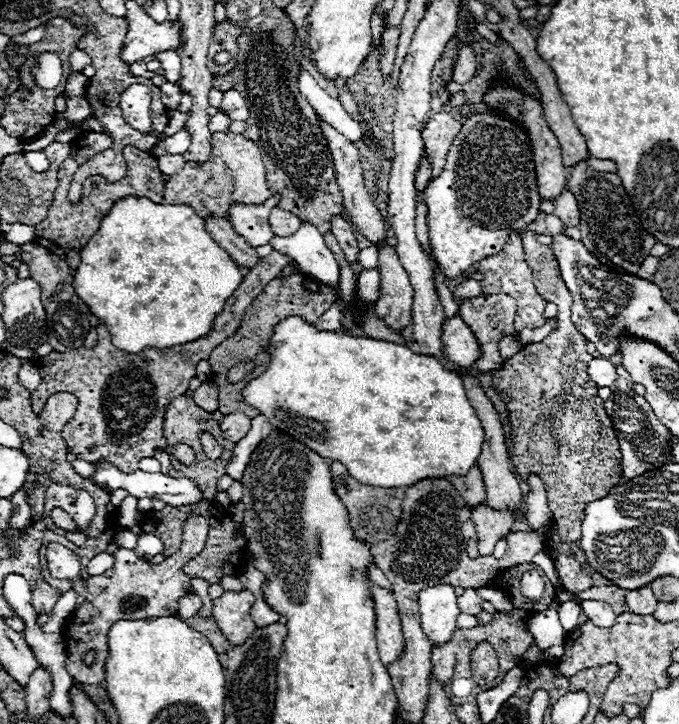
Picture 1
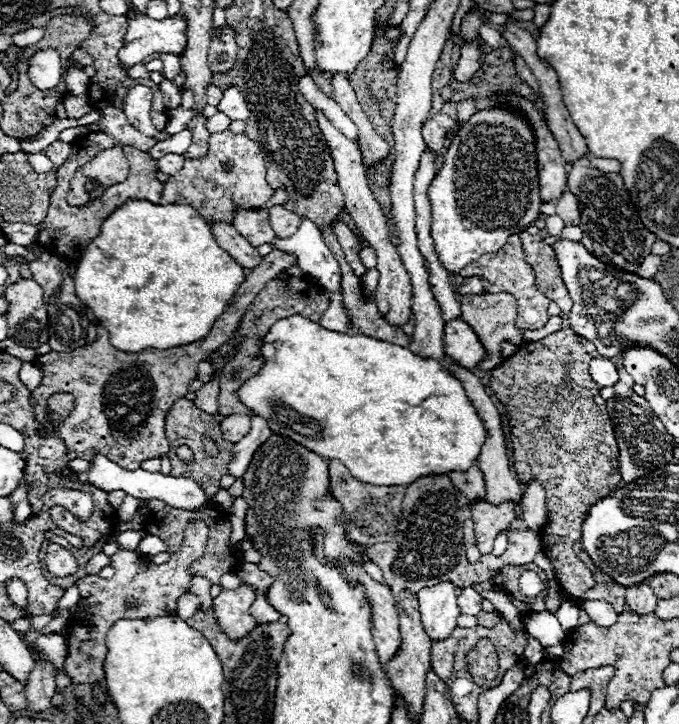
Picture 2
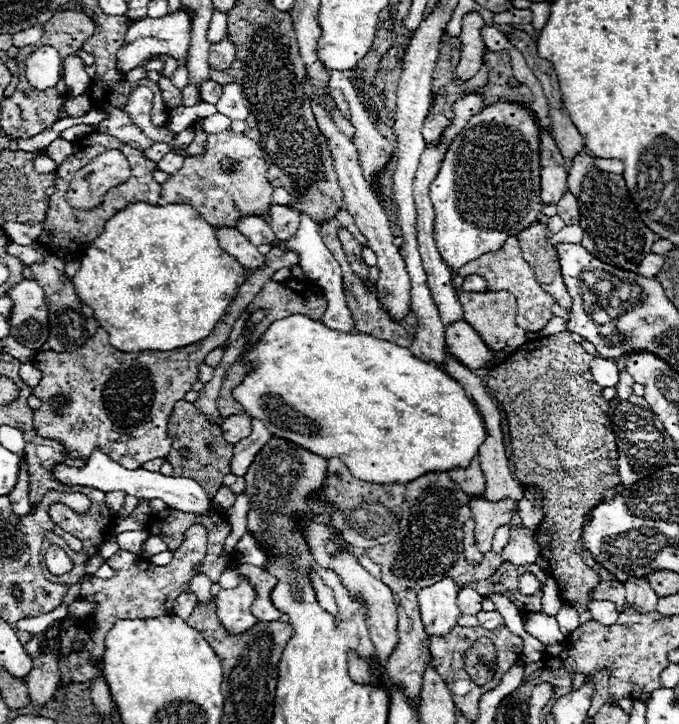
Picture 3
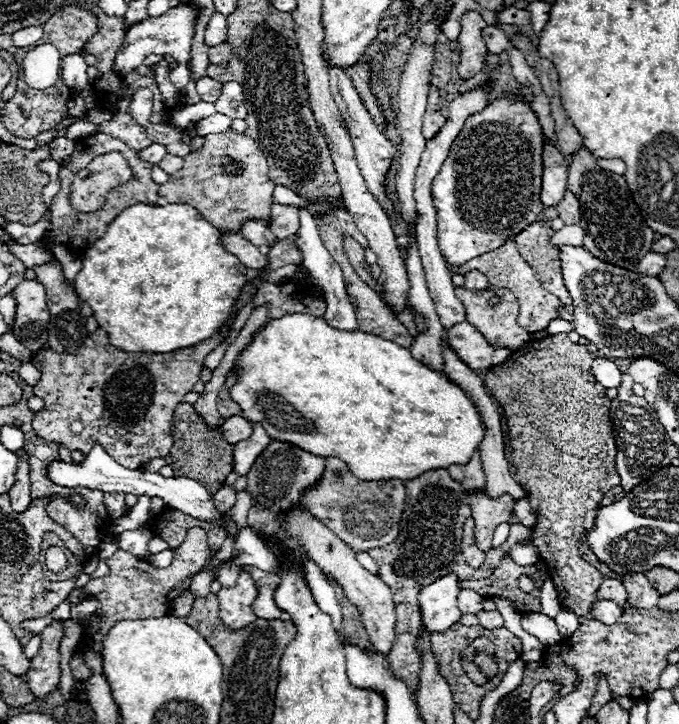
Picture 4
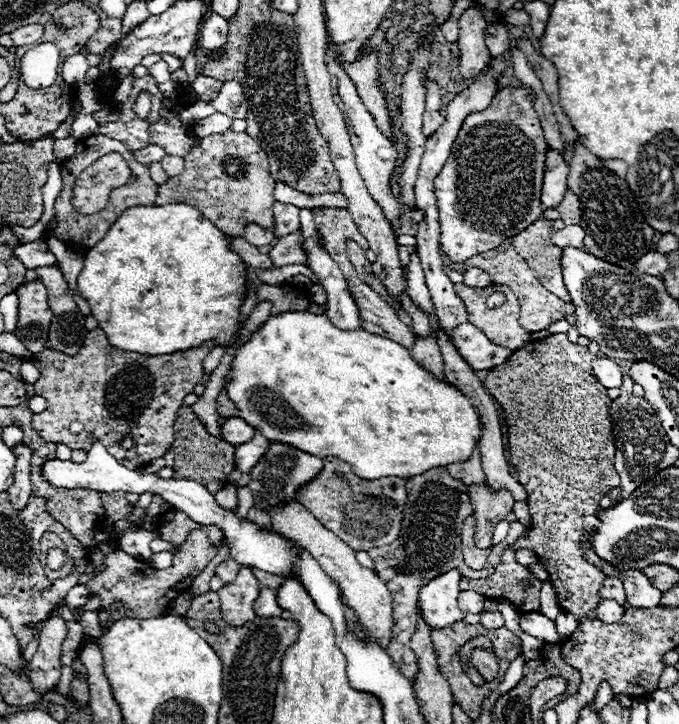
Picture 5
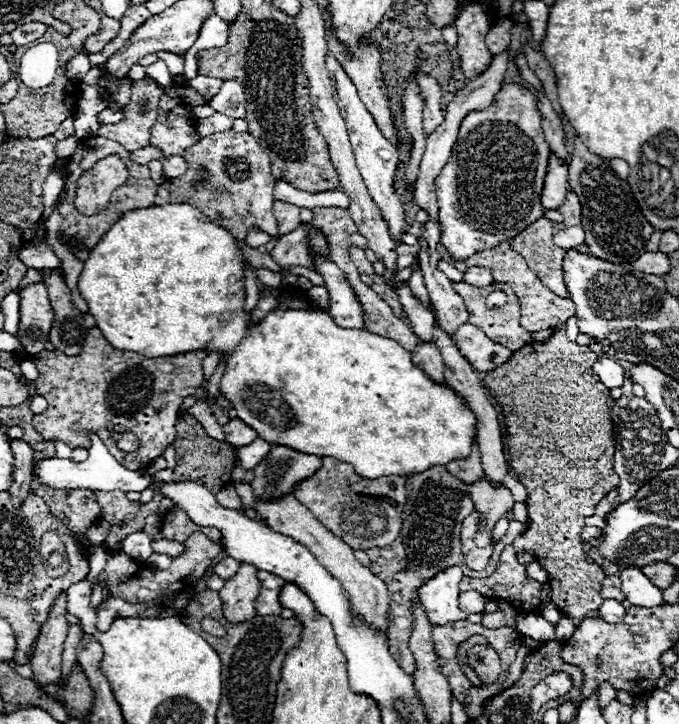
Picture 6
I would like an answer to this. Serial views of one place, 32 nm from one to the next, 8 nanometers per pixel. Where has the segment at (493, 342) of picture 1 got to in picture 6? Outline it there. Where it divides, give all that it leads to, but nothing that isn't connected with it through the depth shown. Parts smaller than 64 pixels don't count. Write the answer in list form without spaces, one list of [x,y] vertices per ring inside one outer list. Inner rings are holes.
[[[454,282],[454,290],[464,298],[466,306],[470,308],[470,324],[482,328],[486,336],[498,340],[500,344],[506,344],[506,348],[510,348],[512,352],[532,342],[532,334],[520,326],[520,302],[508,284],[504,288],[504,292],[508,294],[508,304],[506,308],[496,310],[488,310],[484,304],[486,296],[498,290],[494,282],[482,288],[466,282]]]

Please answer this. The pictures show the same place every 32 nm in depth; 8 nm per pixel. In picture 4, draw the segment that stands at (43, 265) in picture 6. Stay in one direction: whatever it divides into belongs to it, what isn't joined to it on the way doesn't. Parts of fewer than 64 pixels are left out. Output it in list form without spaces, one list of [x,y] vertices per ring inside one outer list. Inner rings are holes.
[[[44,242],[14,244],[14,248],[10,252],[14,252],[14,256],[18,256],[18,260],[22,260],[26,268],[34,268],[34,266],[48,264],[54,258],[52,252],[48,250],[48,246]]]

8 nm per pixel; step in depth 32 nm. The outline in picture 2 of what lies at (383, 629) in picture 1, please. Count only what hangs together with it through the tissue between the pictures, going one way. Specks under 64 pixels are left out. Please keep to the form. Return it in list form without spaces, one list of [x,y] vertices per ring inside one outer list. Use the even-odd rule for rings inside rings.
[[[346,562],[340,572],[346,578],[346,582],[360,584],[364,588],[366,598],[370,600],[370,610],[372,610],[372,620],[370,620],[372,640],[376,644],[380,662],[386,664],[400,648],[398,608],[396,608],[394,596],[388,586],[376,582],[368,572],[364,572],[360,566],[354,566],[352,562]]]

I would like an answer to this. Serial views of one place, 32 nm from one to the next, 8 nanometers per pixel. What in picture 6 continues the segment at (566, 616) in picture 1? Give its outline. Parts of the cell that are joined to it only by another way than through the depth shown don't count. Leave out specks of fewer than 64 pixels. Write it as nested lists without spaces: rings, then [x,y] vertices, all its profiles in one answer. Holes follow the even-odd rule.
[[[560,618],[560,622],[558,622],[558,626],[556,626],[556,640],[558,641],[566,641],[570,636],[572,636],[572,632],[574,632],[574,624],[572,624],[572,620],[570,618]]]

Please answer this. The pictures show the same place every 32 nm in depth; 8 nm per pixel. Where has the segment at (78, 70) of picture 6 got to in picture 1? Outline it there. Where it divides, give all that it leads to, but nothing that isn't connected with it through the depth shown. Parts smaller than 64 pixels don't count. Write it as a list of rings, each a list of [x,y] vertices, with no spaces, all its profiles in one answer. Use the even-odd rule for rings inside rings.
[[[72,72],[68,76],[68,80],[66,80],[66,94],[68,96],[80,96],[86,92],[86,88],[88,88],[88,78],[82,72],[76,72],[76,74]]]

